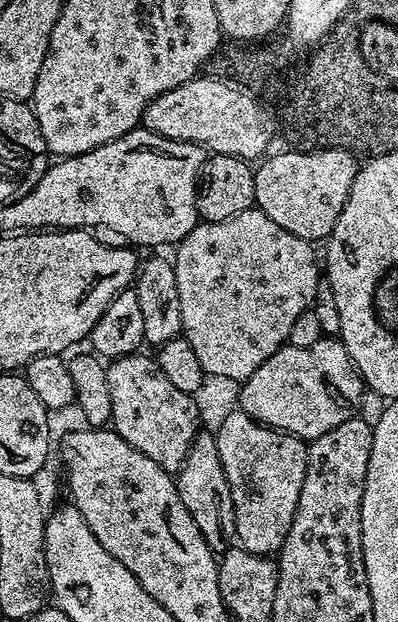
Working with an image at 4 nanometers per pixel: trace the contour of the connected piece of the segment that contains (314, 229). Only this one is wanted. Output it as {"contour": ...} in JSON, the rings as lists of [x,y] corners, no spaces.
{"contour":[[[285,148],[282,154],[272,154],[270,153],[260,163],[261,167],[258,165],[253,171],[256,209],[271,216],[271,220],[275,220],[275,224],[279,224],[279,228],[287,228],[287,232],[299,236],[304,242],[312,243],[313,238],[328,239],[330,232],[335,228],[335,220],[339,220],[339,212],[343,212],[343,204],[347,204],[351,184],[357,175],[359,162],[353,159],[356,157],[348,150],[330,149],[294,150]]]}

